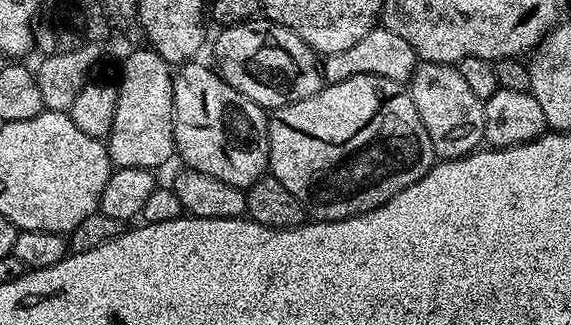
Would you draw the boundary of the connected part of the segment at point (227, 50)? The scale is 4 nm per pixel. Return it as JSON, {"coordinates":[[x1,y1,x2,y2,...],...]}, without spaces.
{"coordinates":[[256,20,224,26,215,42,214,69,220,78,241,96,264,108,274,108,305,100,323,89,325,83,320,59,314,50,289,28,275,22]]}

